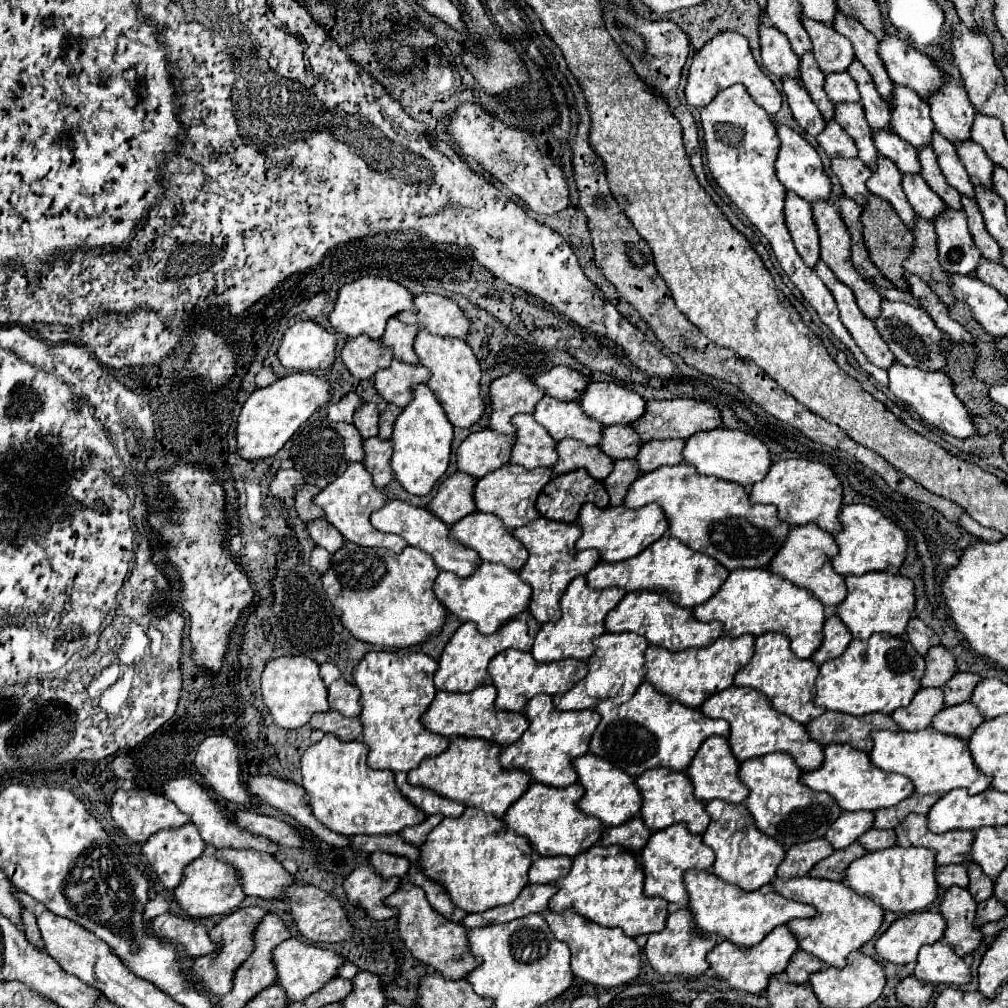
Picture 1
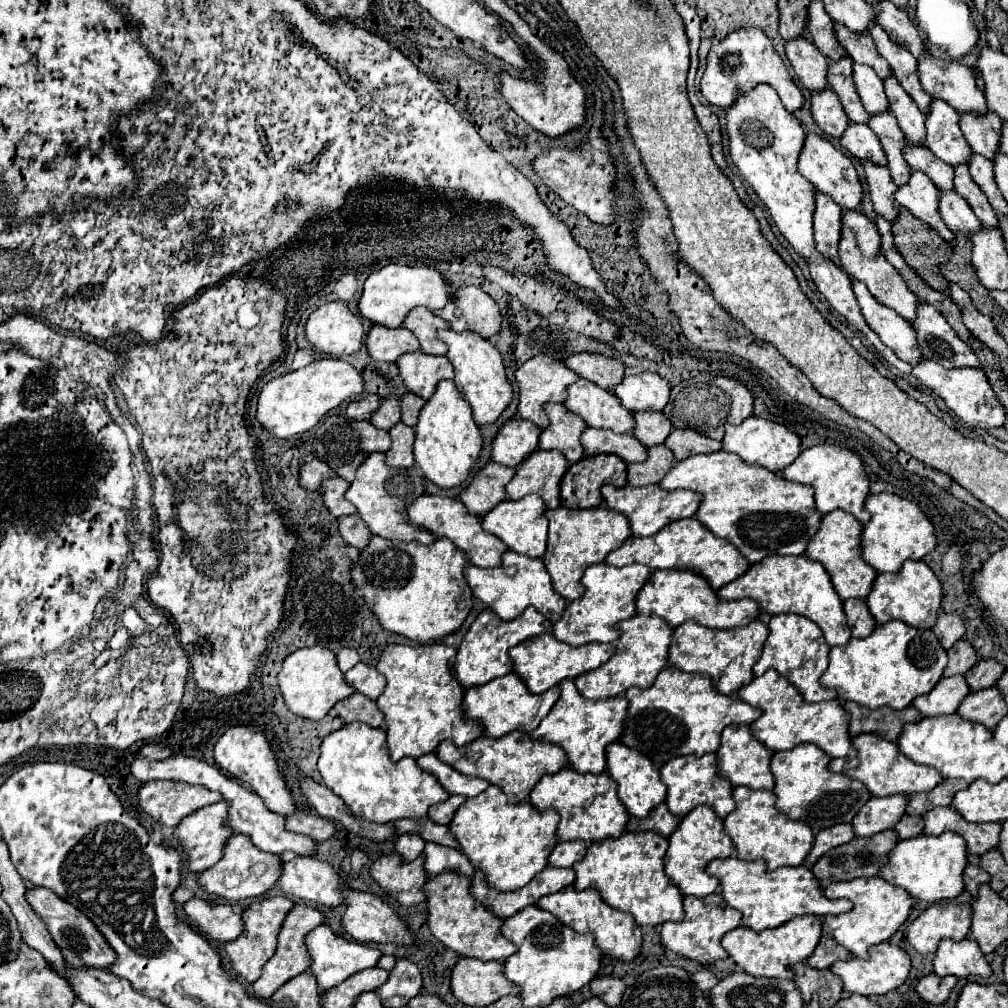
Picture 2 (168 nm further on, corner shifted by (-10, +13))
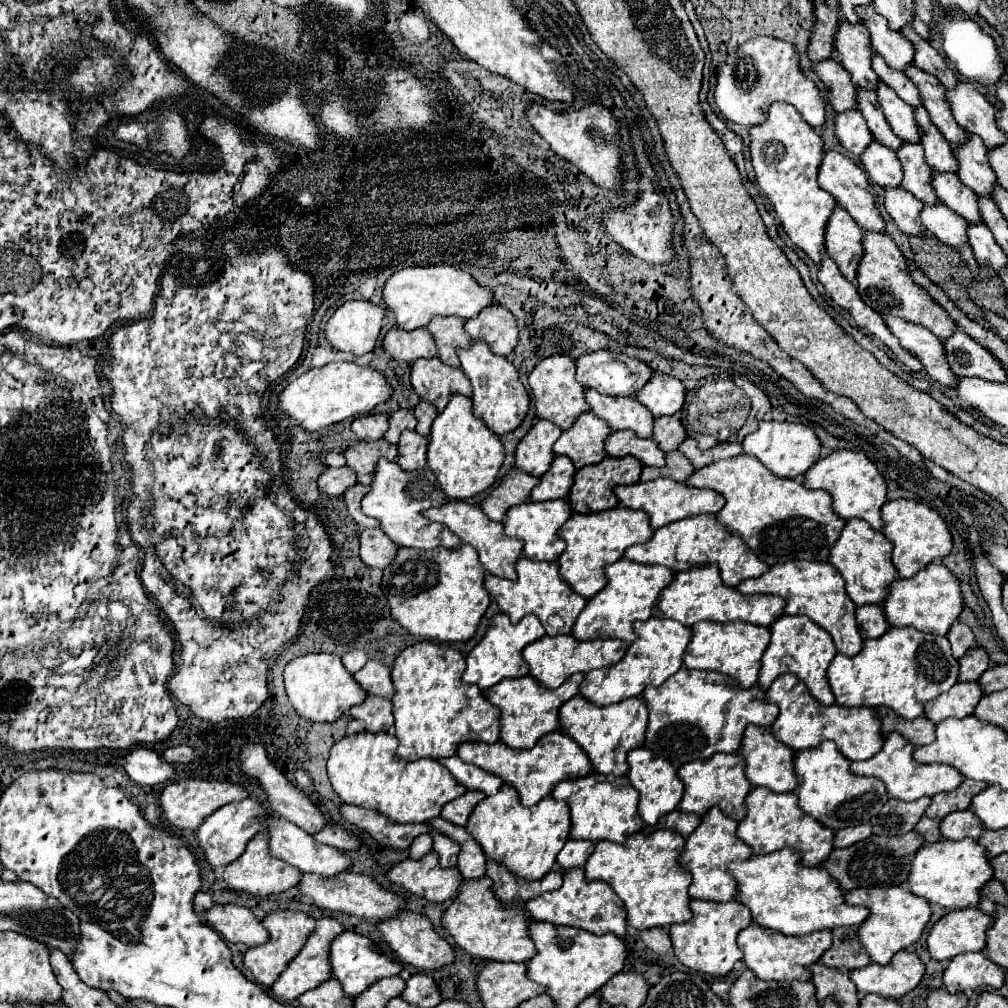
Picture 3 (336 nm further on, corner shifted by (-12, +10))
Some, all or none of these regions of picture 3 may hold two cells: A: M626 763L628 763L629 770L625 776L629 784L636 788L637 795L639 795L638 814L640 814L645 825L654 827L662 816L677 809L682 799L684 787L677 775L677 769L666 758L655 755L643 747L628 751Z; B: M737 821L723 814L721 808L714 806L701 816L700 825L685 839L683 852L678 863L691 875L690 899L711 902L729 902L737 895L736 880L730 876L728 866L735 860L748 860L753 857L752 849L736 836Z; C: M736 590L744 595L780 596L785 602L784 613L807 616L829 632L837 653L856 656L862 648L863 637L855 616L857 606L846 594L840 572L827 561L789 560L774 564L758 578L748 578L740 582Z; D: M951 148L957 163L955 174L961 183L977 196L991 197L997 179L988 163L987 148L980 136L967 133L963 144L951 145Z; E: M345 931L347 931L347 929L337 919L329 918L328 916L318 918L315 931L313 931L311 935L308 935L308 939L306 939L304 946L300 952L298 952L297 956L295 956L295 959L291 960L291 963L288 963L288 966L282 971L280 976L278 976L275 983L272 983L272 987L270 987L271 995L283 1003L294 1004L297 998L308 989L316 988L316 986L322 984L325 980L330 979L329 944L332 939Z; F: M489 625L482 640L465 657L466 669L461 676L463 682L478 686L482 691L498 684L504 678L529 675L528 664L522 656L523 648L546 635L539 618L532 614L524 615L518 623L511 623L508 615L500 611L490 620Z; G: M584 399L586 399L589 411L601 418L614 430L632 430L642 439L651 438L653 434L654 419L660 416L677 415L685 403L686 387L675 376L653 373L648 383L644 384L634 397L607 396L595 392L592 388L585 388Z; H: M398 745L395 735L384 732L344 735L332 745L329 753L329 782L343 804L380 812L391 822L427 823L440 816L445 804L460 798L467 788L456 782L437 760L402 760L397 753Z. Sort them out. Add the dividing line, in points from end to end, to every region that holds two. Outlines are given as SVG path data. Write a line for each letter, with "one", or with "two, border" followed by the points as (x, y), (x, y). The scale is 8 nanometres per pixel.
A: one
B: one
C: one
D: one
E: one
F: one
G: two, border (632, 397), (638, 400), (654, 418)
H: one

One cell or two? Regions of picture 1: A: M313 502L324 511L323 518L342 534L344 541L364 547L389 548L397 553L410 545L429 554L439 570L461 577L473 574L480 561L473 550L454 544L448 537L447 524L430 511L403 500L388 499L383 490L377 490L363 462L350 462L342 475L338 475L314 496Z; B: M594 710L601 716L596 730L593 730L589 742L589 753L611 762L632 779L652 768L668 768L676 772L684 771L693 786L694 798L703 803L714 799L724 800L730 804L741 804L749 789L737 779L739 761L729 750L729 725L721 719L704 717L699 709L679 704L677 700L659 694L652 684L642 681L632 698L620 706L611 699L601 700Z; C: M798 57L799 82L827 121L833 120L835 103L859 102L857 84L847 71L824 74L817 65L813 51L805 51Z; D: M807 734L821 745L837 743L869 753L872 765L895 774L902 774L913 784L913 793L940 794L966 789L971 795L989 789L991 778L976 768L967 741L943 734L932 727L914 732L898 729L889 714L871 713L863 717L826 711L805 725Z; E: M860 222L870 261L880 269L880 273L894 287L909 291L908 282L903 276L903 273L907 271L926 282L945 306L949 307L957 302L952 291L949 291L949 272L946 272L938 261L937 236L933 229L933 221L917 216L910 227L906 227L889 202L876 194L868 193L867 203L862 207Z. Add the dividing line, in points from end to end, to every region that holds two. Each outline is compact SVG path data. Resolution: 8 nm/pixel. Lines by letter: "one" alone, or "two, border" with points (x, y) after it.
A: two, border (388, 500), (371, 512), (369, 521), (380, 531), (399, 535), (409, 544)
B: two, border (726, 737), (724, 735), (710, 735), (697, 748), (691, 760), (682, 770)
C: two, border (825, 74), (822, 84), (823, 89), (826, 97), (833, 104)
D: two, border (899, 730), (874, 730), (870, 734), (872, 741), (870, 752)
E: two, border (909, 227), (912, 235), (912, 245), (908, 255), (902, 261), (902, 267), (905, 270)

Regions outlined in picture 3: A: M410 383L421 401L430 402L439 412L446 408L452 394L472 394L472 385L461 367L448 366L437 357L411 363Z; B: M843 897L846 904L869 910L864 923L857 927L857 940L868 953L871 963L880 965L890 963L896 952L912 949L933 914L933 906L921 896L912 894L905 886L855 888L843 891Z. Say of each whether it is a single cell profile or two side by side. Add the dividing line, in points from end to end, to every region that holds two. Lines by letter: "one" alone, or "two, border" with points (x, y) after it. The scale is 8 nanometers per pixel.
A: one
B: one

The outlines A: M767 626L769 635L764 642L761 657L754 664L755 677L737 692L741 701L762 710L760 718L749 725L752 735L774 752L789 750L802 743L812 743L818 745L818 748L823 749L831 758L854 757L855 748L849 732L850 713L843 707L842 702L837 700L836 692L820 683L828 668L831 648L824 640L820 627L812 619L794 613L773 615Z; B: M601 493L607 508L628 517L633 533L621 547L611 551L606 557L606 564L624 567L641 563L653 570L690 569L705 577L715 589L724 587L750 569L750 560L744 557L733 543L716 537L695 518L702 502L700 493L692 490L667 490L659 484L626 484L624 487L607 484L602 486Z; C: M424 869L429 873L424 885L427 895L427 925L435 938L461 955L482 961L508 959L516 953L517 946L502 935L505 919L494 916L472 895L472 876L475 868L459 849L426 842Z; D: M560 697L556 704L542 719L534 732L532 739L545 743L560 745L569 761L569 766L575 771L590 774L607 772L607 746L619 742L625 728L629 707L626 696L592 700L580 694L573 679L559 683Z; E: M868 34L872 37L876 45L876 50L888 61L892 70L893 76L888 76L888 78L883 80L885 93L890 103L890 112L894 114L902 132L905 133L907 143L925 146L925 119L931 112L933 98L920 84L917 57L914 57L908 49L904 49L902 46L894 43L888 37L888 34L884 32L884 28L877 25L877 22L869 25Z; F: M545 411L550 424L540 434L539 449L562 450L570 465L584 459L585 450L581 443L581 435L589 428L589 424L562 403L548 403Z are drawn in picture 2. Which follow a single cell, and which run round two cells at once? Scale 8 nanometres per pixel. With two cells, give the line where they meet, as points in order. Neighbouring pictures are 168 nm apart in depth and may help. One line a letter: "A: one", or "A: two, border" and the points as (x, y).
A: two, border (755, 676), (761, 675), (769, 668), (775, 668), (808, 702), (836, 699)
B: two, border (694, 517), (689, 516), (672, 520), (647, 536), (633, 536)
C: two, border (429, 876), (444, 871), (454, 871), (470, 878)
D: one
E: two, border (892, 76), (909, 96), (925, 116)
F: one

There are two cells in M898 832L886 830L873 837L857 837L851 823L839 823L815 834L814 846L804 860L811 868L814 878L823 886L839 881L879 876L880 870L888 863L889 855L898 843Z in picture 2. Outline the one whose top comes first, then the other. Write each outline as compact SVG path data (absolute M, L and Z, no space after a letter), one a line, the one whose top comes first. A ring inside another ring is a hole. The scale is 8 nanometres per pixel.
M839 823L828 829L822 829L818 834L815 834L814 846L804 860L804 865L812 868L819 857L830 852L830 849L849 844L856 836L851 823Z
M893 830L877 833L873 837L856 836L849 844L830 849L830 852L819 857L811 868L812 874L823 886L839 881L879 876L880 870L888 863L889 855L898 841L898 832Z

